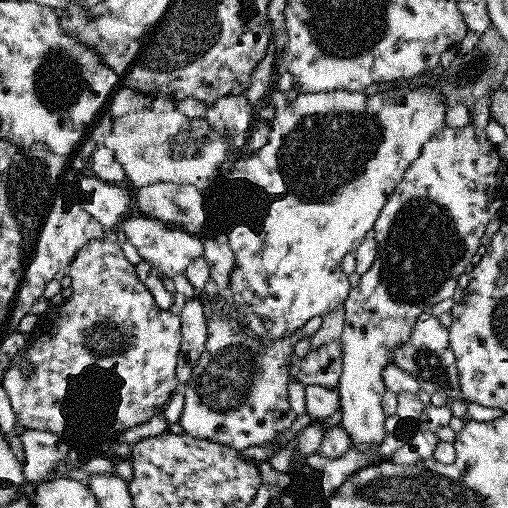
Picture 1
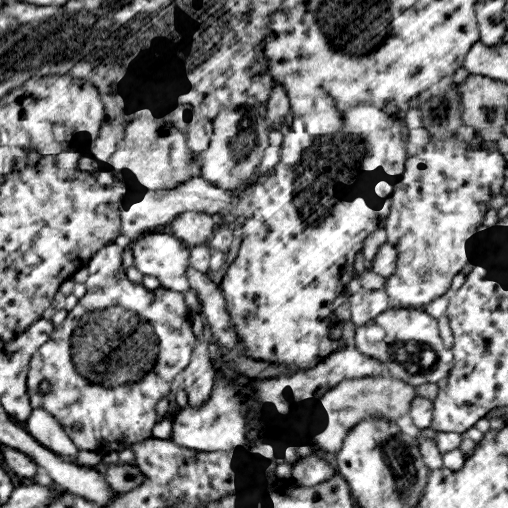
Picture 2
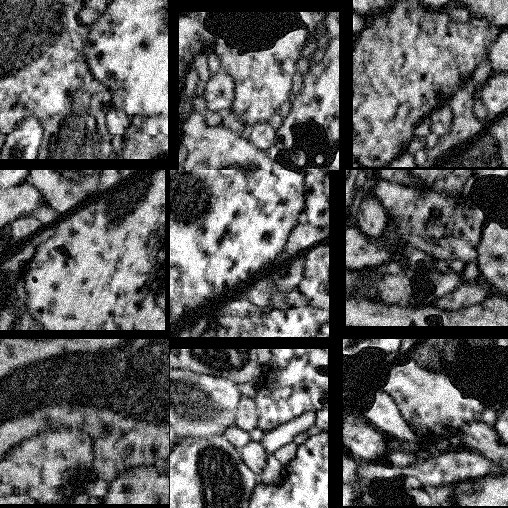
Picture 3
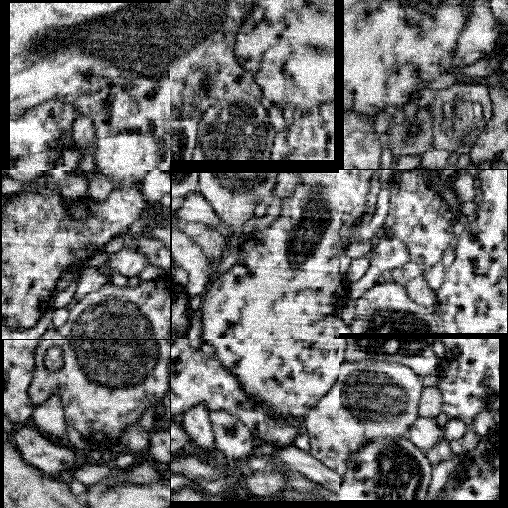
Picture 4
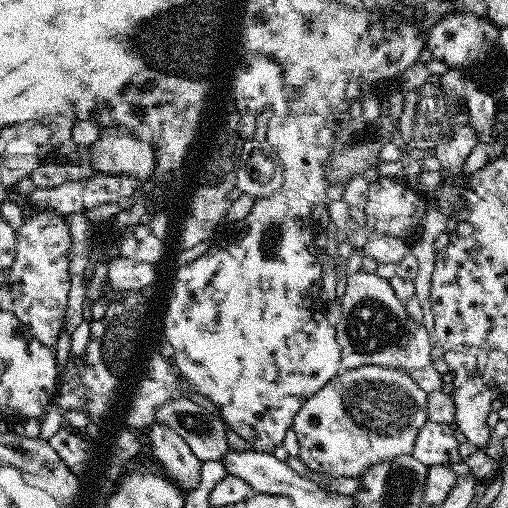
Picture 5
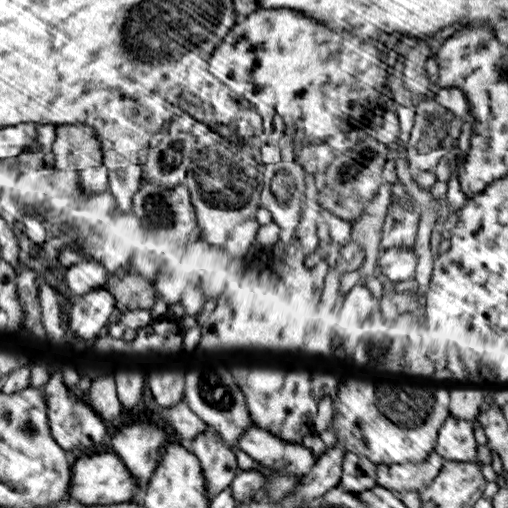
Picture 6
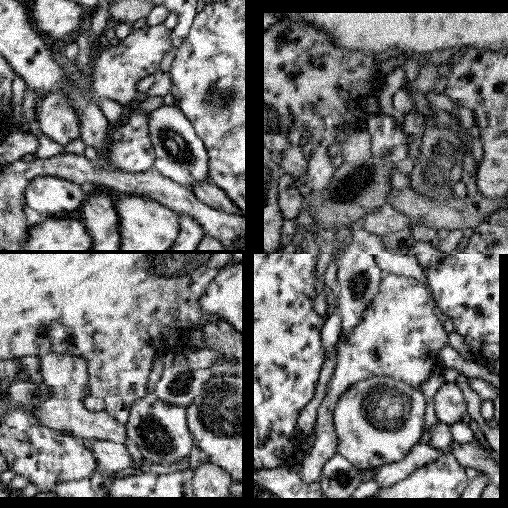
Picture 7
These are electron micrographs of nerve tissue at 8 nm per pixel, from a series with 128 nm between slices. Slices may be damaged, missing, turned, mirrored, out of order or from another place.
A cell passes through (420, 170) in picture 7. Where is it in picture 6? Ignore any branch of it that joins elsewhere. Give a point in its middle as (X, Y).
(434, 131)

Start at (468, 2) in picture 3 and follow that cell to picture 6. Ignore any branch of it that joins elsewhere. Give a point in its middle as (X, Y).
(75, 145)

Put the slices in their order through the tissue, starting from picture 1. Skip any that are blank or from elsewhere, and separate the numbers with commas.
1, 2, 3, 4, 5, 6, 7

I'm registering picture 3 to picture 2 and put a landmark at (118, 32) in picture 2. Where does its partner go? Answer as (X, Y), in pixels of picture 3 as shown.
(123, 375)

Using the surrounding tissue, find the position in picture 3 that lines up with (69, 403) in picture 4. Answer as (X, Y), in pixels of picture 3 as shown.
(399, 387)

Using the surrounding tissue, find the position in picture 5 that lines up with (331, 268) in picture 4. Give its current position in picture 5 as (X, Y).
(306, 258)

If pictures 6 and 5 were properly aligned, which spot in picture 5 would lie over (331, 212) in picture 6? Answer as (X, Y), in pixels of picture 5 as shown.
(312, 190)

